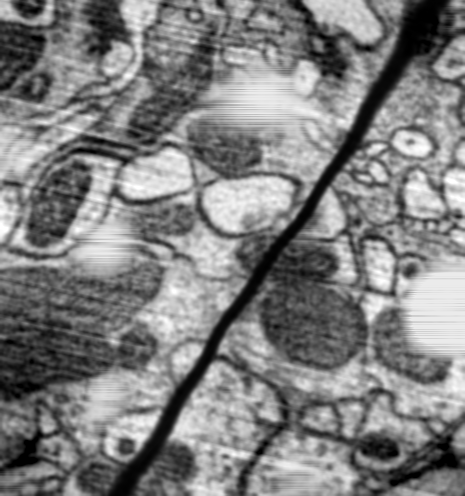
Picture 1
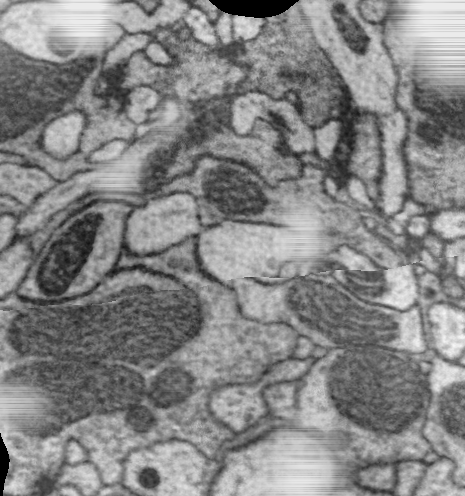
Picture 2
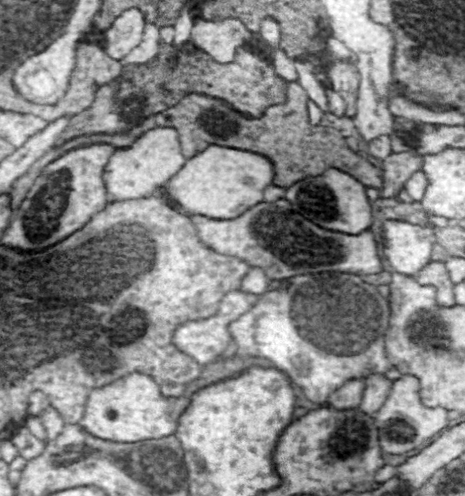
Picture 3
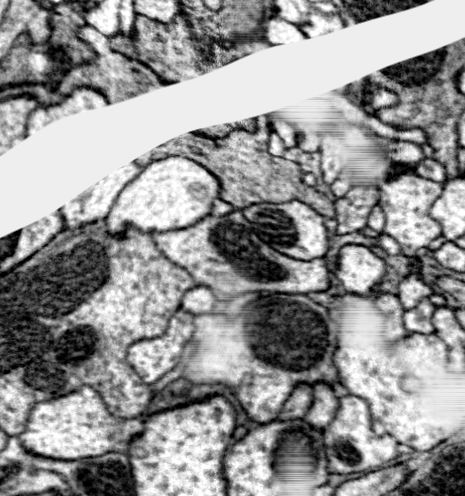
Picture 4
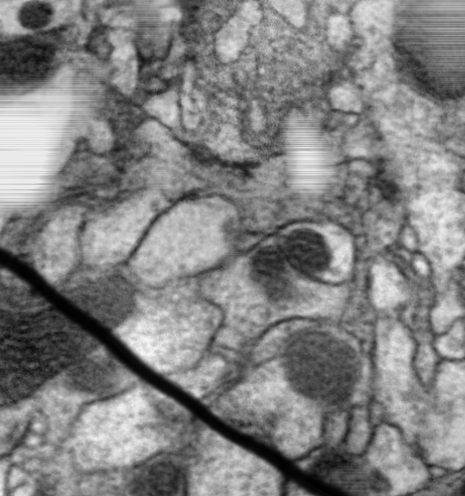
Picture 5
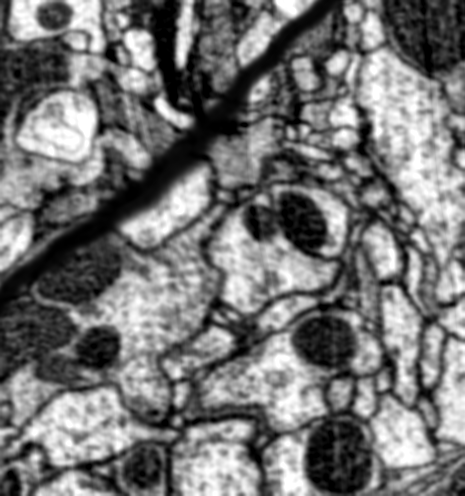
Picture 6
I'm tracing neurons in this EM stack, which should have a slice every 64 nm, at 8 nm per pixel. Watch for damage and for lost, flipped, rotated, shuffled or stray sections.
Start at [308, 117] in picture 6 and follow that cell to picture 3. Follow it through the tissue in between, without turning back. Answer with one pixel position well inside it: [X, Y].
[344, 78]

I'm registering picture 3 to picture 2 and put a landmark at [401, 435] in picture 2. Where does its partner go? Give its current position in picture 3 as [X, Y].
[362, 358]

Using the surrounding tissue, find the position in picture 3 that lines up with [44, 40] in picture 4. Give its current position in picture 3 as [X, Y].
[118, 101]

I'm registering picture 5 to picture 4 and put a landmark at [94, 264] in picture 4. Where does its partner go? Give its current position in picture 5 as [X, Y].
[121, 295]

